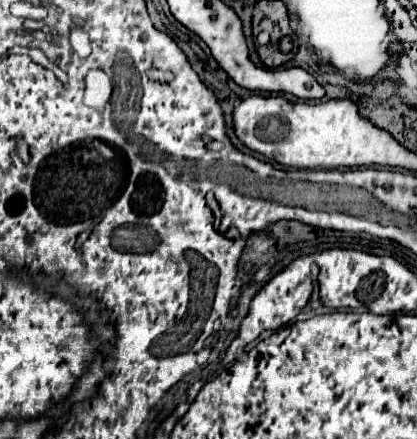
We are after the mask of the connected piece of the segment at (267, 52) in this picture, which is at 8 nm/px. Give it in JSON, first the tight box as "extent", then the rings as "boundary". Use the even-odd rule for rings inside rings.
{"extent":[258,40,294,68],"boundary":[[[274,40],[270,46],[258,46],[258,54],[260,54],[262,62],[264,62],[268,68],[278,68],[278,66],[282,66],[282,64],[286,64],[286,62],[290,62],[290,60],[294,58],[294,52],[282,54],[276,40]]]}

